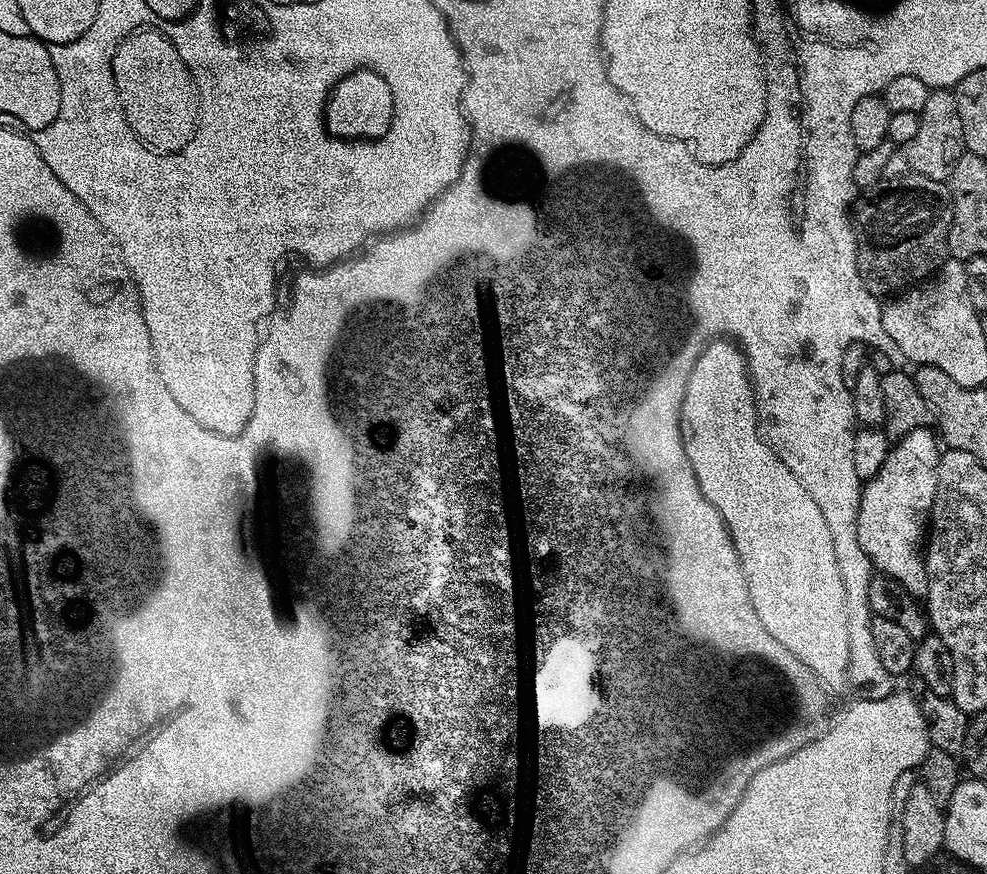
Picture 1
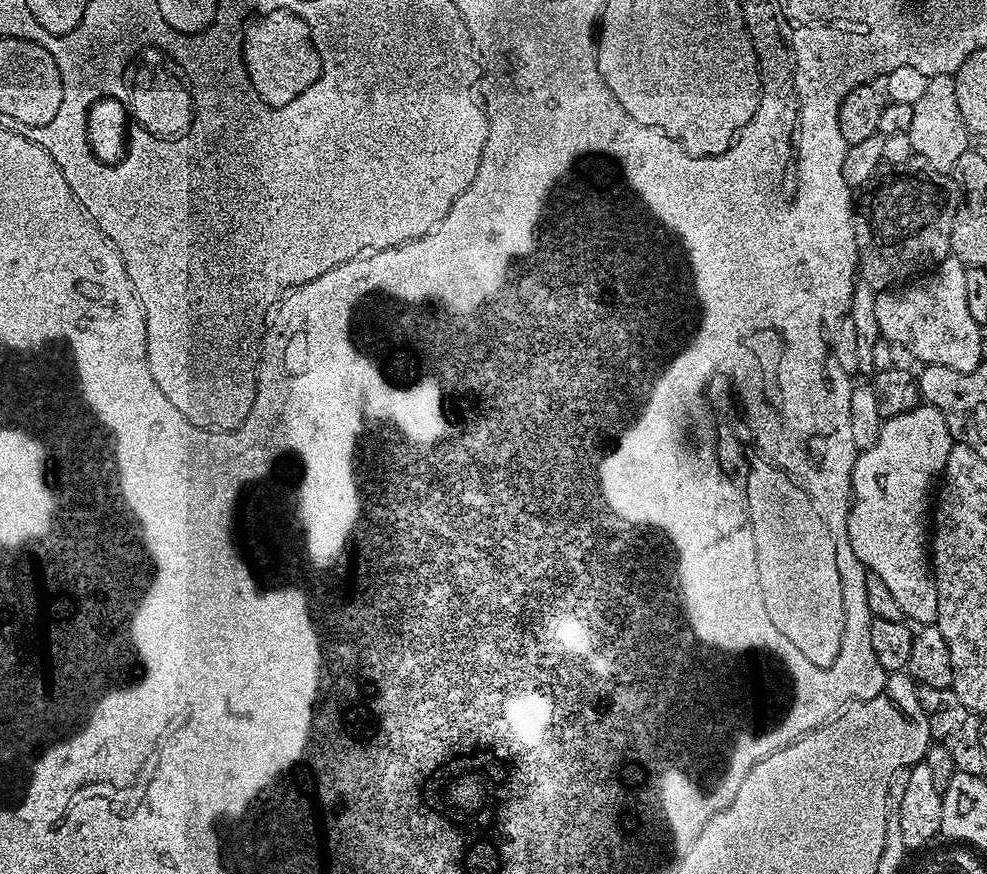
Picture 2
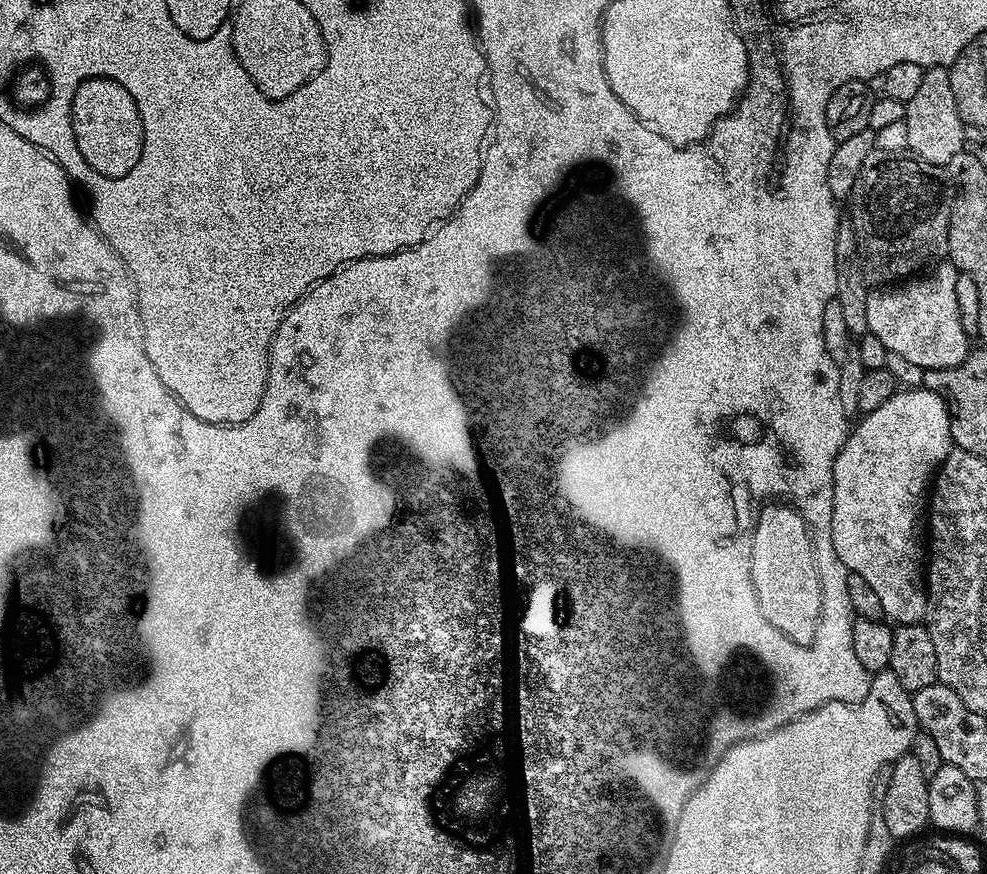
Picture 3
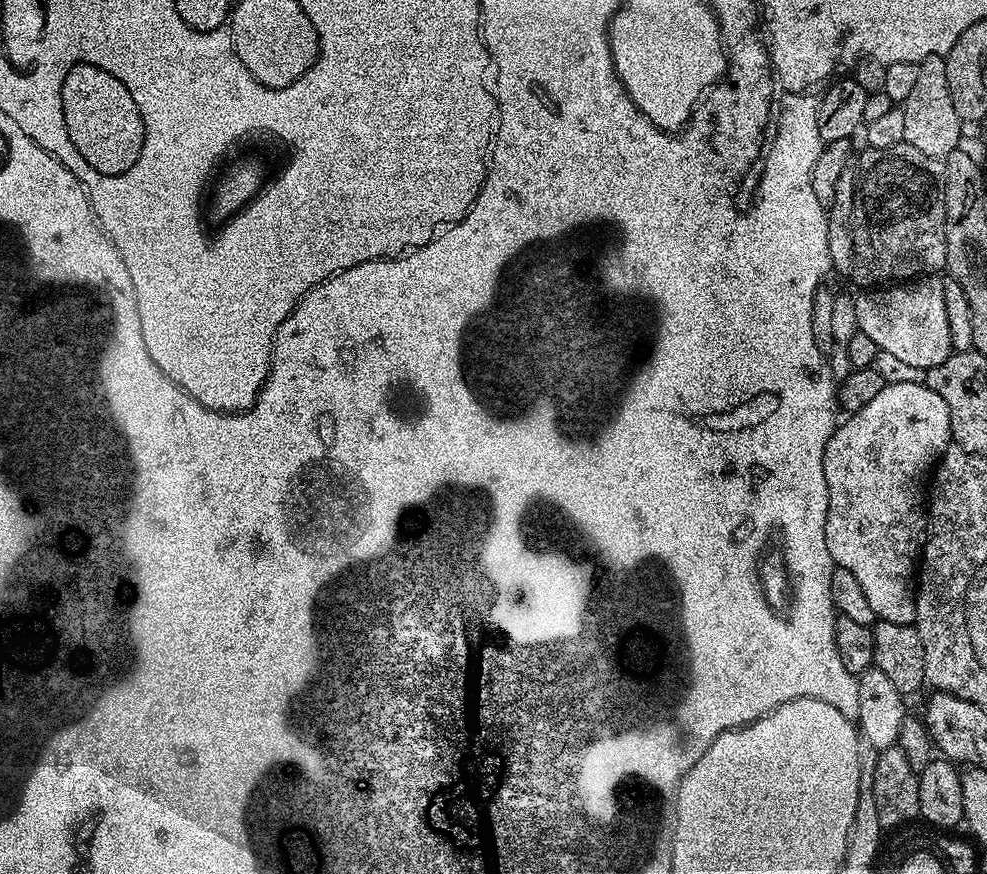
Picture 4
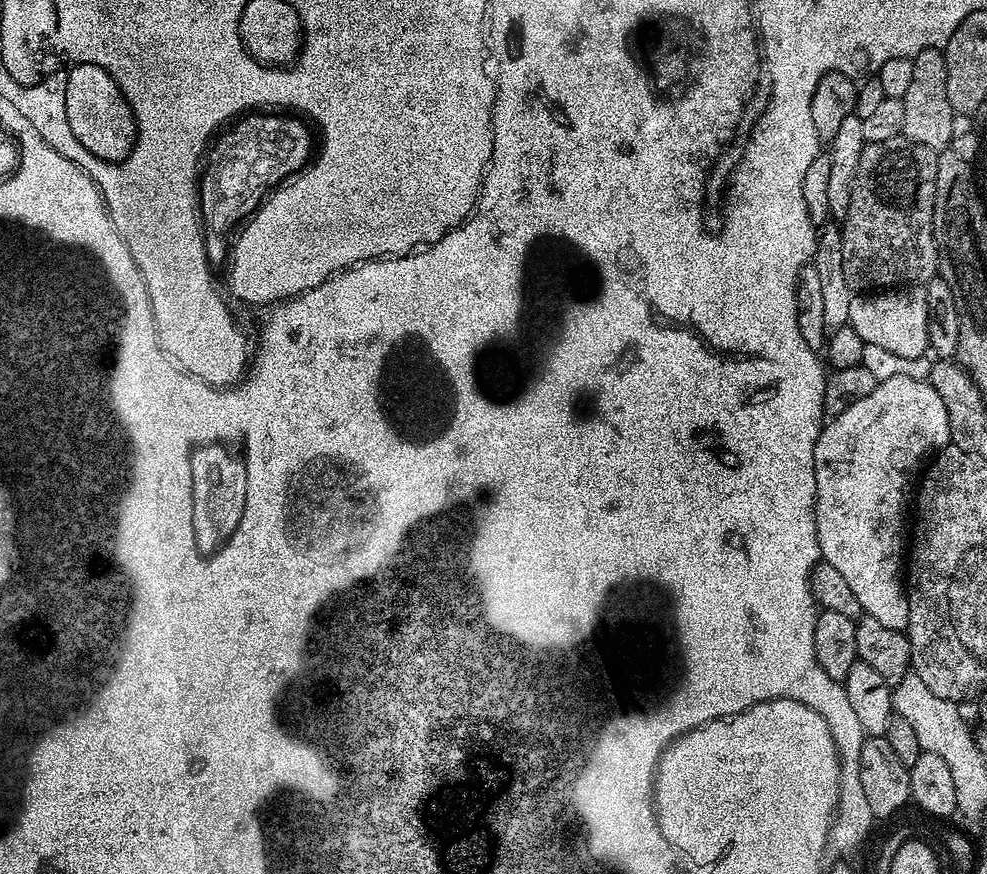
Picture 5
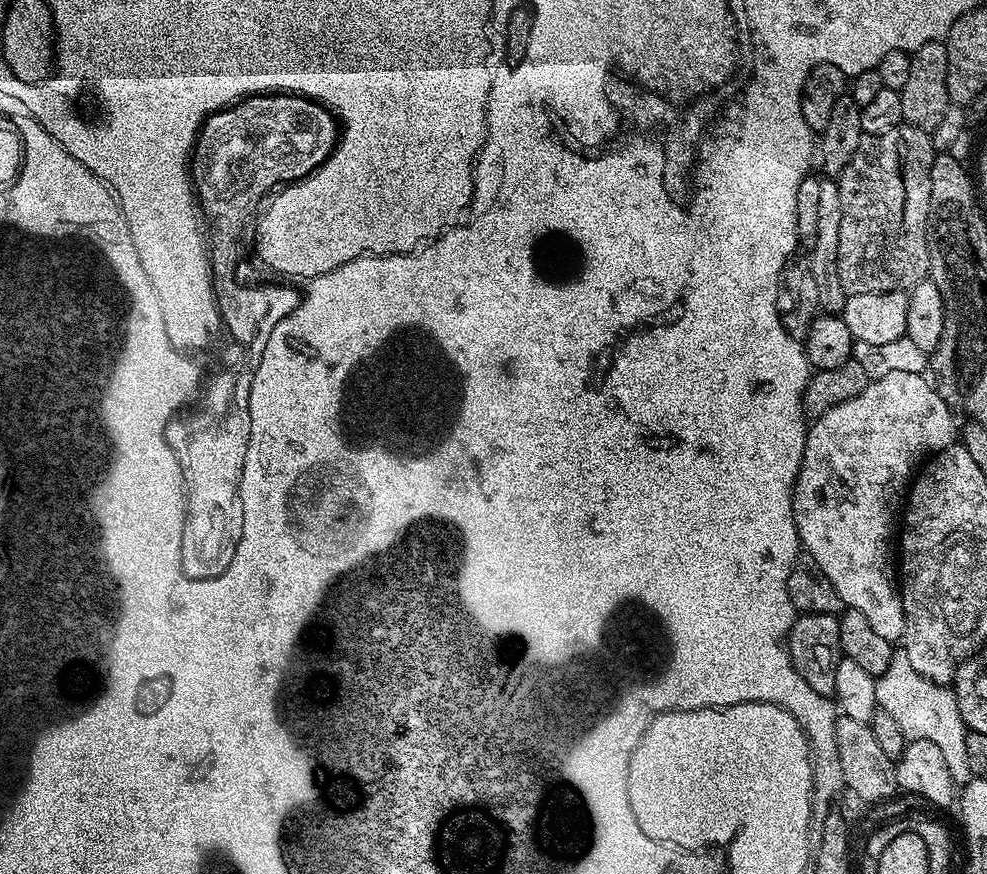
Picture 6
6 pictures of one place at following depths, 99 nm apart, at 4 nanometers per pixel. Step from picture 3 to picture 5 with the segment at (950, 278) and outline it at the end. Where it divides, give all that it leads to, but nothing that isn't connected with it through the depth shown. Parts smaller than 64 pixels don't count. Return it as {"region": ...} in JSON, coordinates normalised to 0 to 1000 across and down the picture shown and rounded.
{"region":[[[912,327],[907,332],[892,332],[887,336],[867,336],[861,346],[859,371],[869,380],[869,386],[881,396],[895,396],[902,405],[912,410],[930,410],[941,402],[940,351],[938,336],[932,327]]]}

